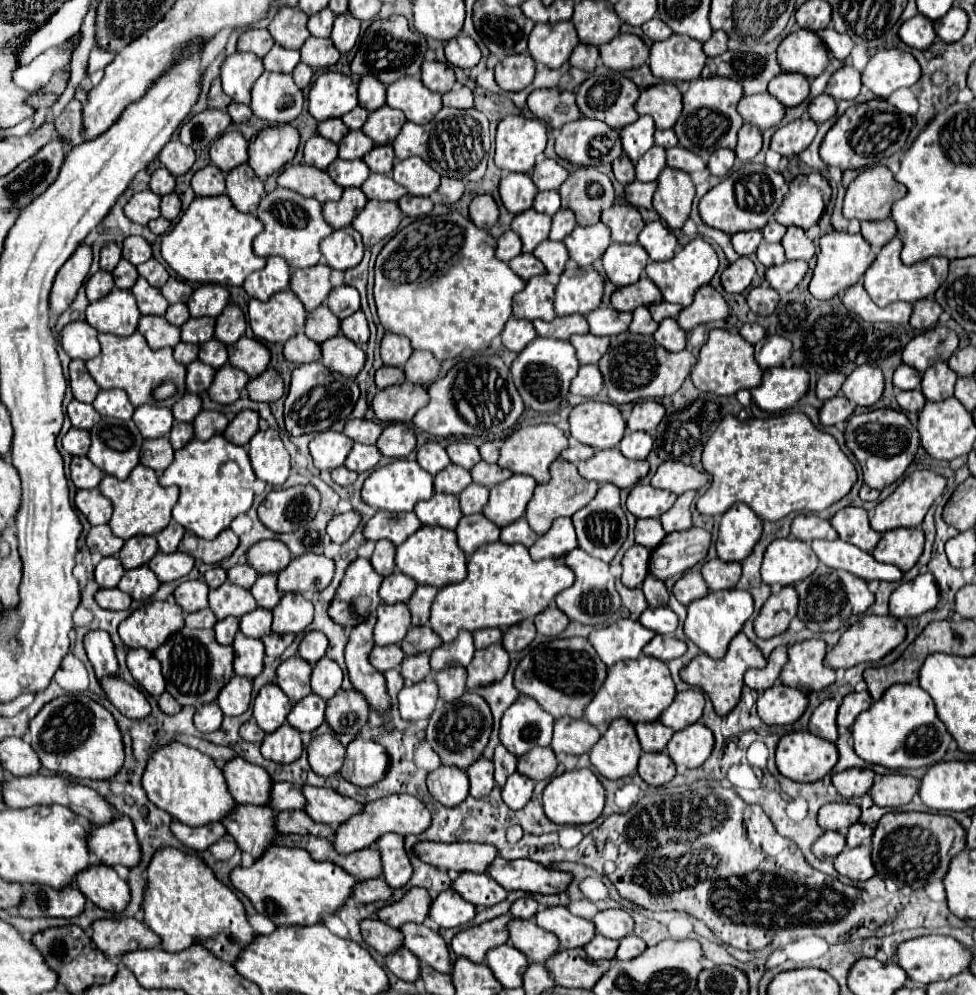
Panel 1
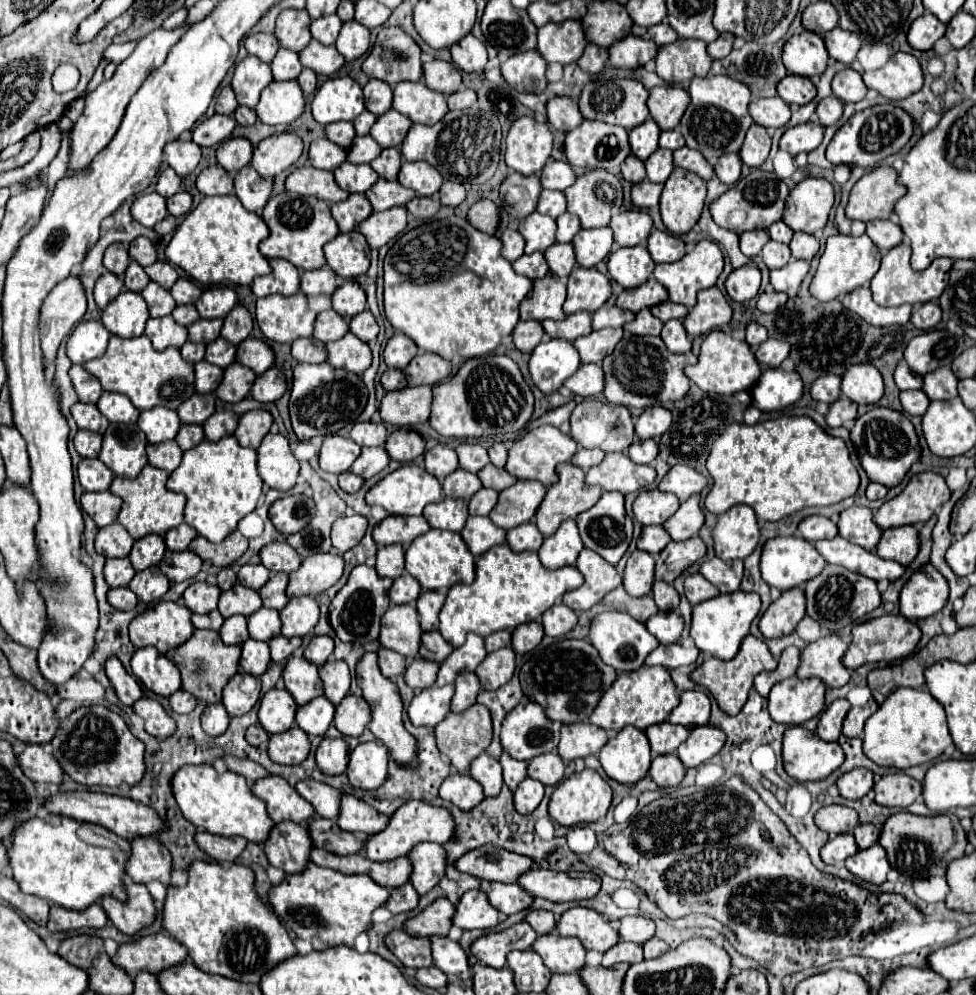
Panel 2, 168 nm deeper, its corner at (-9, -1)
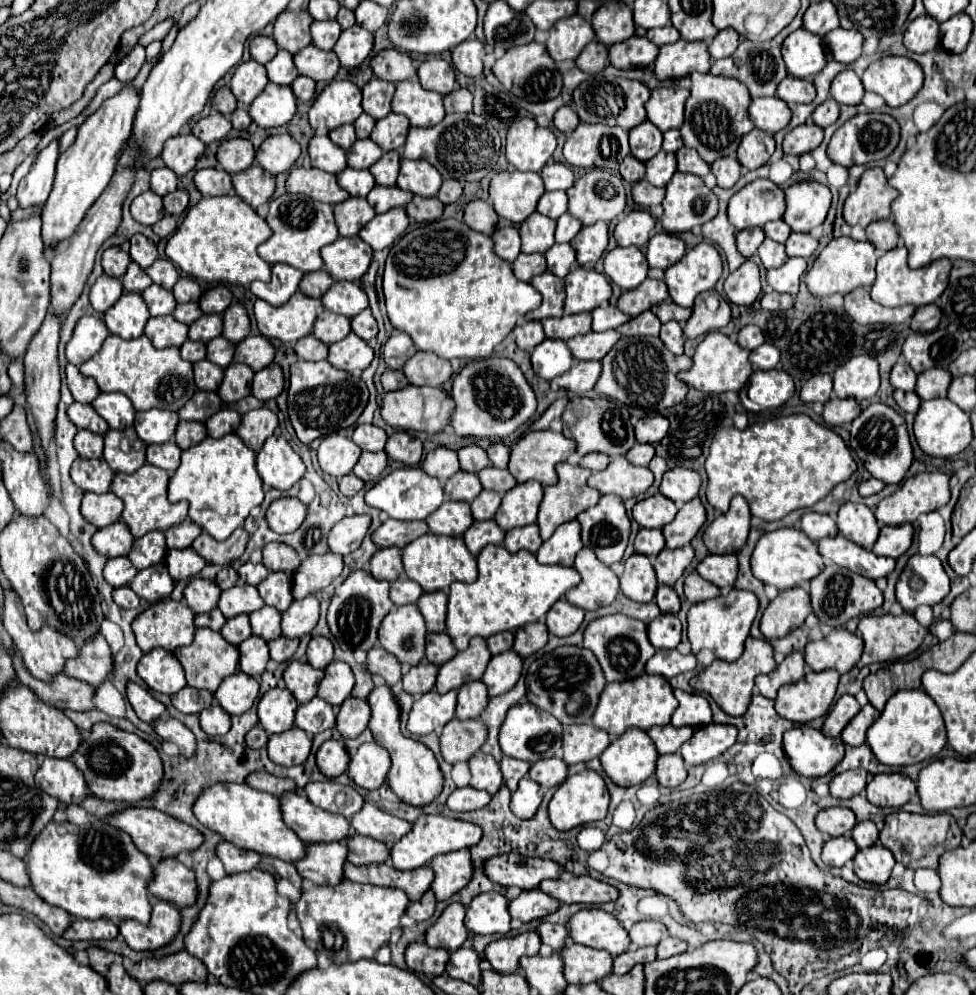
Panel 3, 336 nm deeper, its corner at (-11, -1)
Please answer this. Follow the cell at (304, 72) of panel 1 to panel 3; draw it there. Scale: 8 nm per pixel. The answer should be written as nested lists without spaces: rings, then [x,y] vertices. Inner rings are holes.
[[[304,75],[296,77],[296,81],[292,83],[292,91],[298,97],[298,101],[310,101],[314,97],[316,91],[316,83]]]

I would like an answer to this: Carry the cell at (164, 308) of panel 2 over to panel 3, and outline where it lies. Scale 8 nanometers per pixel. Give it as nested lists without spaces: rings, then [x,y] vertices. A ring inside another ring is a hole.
[[[150,285],[146,291],[142,291],[142,297],[150,309],[152,317],[158,315],[170,315],[176,309],[176,299],[170,291],[162,289],[160,285]]]

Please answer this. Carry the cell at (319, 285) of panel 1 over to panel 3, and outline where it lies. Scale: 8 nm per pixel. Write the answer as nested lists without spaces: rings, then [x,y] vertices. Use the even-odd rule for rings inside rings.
[[[312,271],[312,273],[304,273],[302,281],[300,281],[300,291],[308,297],[322,297],[330,287],[332,287],[334,279],[324,271]]]

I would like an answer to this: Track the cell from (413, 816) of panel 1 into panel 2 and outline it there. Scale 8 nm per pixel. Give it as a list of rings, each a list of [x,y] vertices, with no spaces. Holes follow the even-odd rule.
[[[408,801],[406,805],[402,805],[402,809],[398,809],[398,813],[390,817],[390,825],[382,833],[376,833],[366,841],[364,853],[372,861],[394,861],[398,857],[406,857],[422,841],[444,845],[446,841],[452,839],[454,831],[456,831],[456,823],[448,809],[432,807],[426,805],[424,801]]]

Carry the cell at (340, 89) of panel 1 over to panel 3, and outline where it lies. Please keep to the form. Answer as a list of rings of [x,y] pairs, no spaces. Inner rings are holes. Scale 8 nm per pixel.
[[[332,81],[314,99],[310,107],[310,125],[318,131],[330,131],[344,123],[354,123],[362,109],[362,93],[352,81]]]

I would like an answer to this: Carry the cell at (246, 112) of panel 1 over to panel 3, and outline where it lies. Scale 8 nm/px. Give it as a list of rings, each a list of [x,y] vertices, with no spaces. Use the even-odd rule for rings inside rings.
[[[238,107],[238,109],[230,115],[230,121],[232,121],[234,129],[248,129],[248,125],[252,123],[252,119],[250,119],[250,115],[248,115],[248,111],[246,111],[244,107]]]

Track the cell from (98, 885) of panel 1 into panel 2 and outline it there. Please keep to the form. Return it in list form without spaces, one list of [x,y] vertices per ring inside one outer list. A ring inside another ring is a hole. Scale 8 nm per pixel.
[[[128,883],[128,893],[130,901],[126,901],[126,905],[122,905],[120,901],[110,901],[110,897],[106,897],[106,901],[102,901],[102,907],[116,929],[132,937],[154,923],[156,905],[144,885]]]

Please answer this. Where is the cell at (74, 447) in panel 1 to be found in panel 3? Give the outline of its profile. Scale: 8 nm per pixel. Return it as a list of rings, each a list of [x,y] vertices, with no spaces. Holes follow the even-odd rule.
[[[78,431],[74,437],[74,447],[80,453],[80,457],[102,457],[104,439],[88,431]]]

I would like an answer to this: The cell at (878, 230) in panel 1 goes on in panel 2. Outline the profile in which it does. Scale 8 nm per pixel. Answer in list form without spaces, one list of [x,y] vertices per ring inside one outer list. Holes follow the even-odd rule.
[[[892,221],[866,223],[866,235],[874,241],[874,245],[880,249],[880,253],[890,251],[892,247],[896,247],[904,241],[904,233],[902,233],[900,225],[892,223]]]

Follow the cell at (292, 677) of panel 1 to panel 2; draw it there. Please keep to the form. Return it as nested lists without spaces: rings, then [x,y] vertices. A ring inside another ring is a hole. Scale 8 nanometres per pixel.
[[[290,657],[284,667],[284,683],[292,693],[294,701],[302,707],[322,695],[322,681],[318,675],[318,667],[304,657]]]

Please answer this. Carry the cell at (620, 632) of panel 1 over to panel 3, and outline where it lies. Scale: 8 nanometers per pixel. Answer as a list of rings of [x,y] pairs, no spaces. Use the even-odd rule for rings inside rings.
[[[620,613],[594,619],[584,631],[584,647],[590,649],[598,657],[608,681],[628,681],[628,679],[640,677],[644,673],[646,661],[656,651],[652,643],[648,641],[646,625],[638,619],[632,619]]]

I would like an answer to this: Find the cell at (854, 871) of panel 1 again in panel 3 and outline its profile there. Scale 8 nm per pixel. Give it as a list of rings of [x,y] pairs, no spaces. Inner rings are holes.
[[[880,843],[860,849],[852,861],[854,861],[854,873],[862,881],[874,883],[874,885],[884,885],[896,863],[892,853],[888,849],[884,849],[884,845],[880,845]]]

